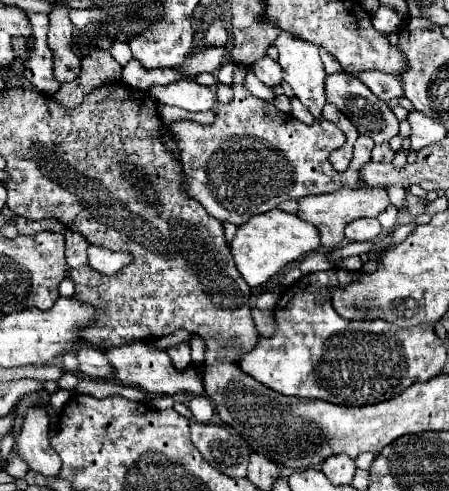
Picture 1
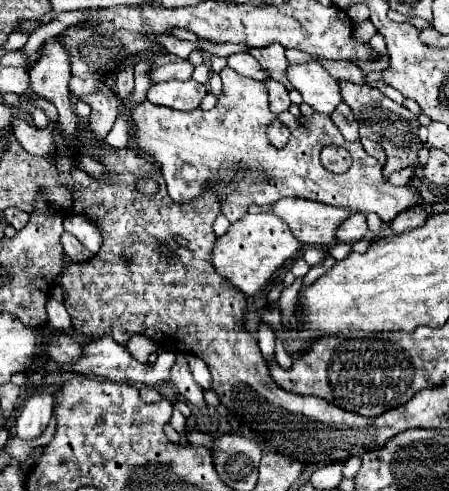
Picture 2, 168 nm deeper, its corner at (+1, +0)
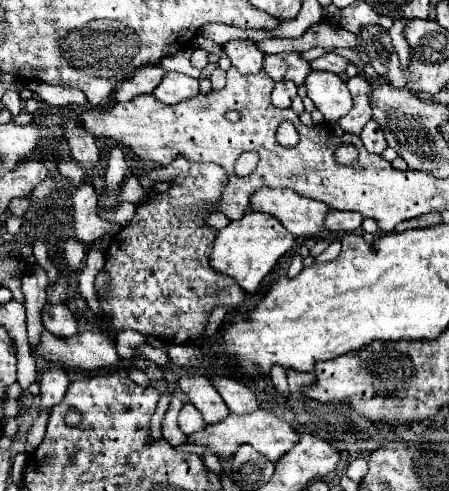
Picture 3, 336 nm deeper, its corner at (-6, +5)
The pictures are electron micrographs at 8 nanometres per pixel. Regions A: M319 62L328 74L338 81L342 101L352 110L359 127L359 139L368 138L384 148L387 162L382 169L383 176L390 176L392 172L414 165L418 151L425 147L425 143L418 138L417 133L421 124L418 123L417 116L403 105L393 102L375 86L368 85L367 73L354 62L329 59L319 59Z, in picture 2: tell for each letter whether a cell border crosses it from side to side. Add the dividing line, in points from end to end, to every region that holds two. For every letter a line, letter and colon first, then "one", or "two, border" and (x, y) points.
A: two, border (338, 81), (344, 80), (367, 85)

